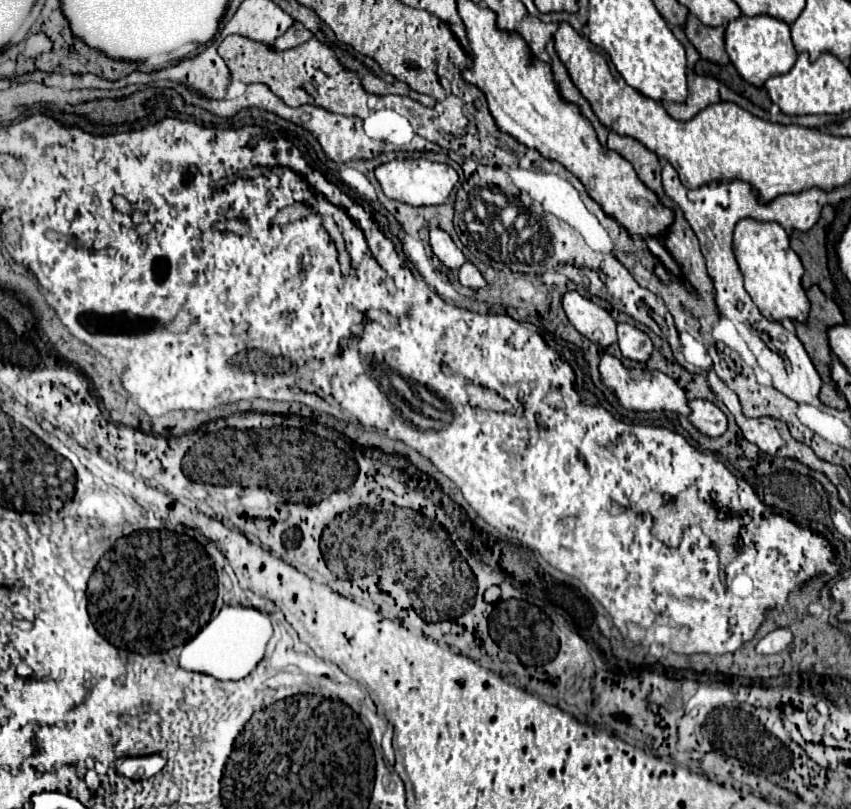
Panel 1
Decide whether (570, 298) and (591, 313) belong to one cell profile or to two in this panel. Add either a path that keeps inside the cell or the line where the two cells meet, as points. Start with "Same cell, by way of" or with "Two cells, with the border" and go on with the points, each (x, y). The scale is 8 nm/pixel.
Same cell, by way of (581, 305)

